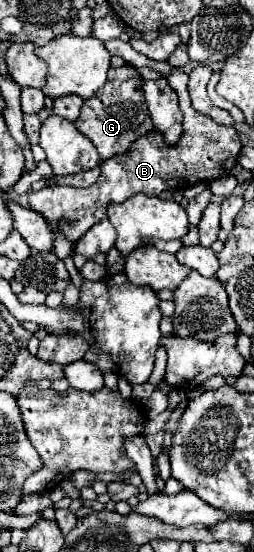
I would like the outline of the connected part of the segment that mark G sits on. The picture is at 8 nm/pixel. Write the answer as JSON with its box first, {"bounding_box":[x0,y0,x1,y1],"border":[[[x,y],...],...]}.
{"bounding_box":[75,65,153,159],"border":[[[131,65],[125,67],[111,67],[111,71],[107,73],[109,81],[103,89],[97,91],[97,95],[93,95],[91,99],[87,99],[81,107],[81,115],[75,121],[75,127],[91,139],[91,143],[97,147],[101,159],[109,159],[117,153],[123,153],[129,149],[129,145],[139,139],[141,135],[145,135],[147,131],[153,129],[151,123],[151,115],[145,107],[145,97],[143,97],[143,79],[139,77],[137,69]]]}

